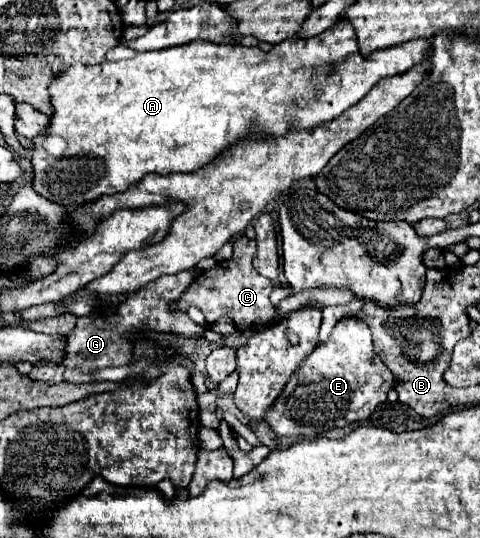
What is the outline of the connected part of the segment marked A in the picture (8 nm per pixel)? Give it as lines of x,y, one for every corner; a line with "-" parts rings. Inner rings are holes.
338,20
330,30
314,38
290,38
276,44
270,52
242,44
196,40
158,52
142,52
130,60
104,62
98,66
74,64
54,76
48,86
54,116
50,116
48,130
32,140
32,188
56,204
78,206
94,202
100,196
124,192
146,174
196,172
242,138
282,136
290,126
312,128
334,120
354,106
378,78
396,76
420,64
428,46
428,40
412,40
372,52
364,58
358,52
354,28

